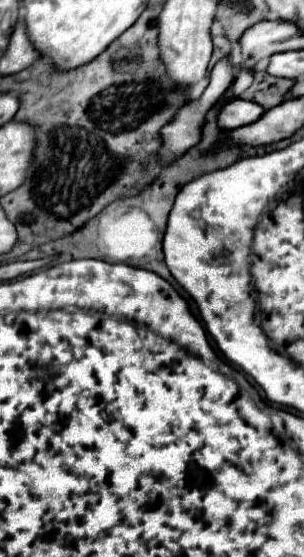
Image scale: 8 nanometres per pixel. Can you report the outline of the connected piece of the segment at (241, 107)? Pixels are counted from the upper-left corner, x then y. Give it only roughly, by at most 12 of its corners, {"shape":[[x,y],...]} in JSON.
{"shape":[[230,99],[218,113],[224,131],[254,123],[264,109]]}

